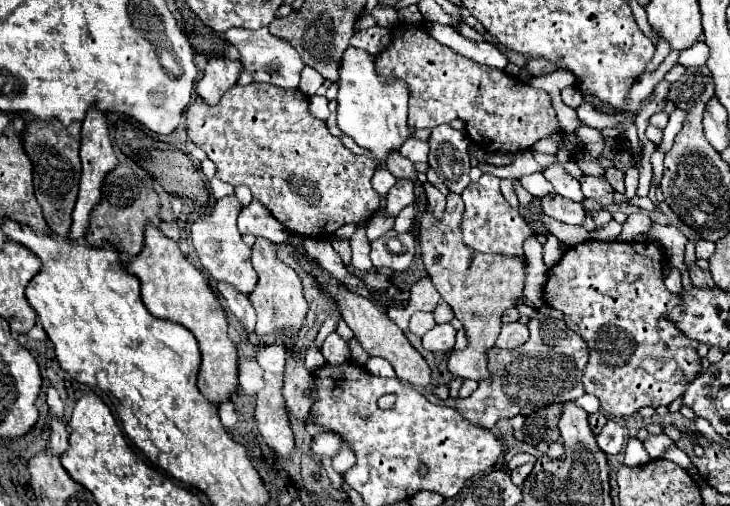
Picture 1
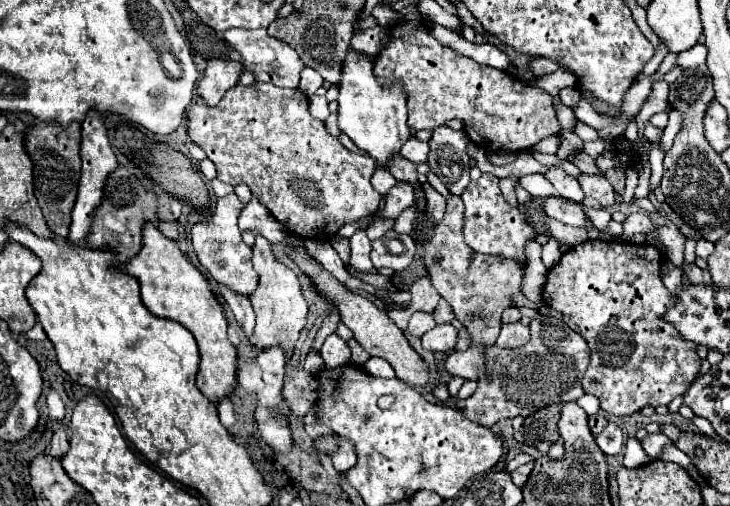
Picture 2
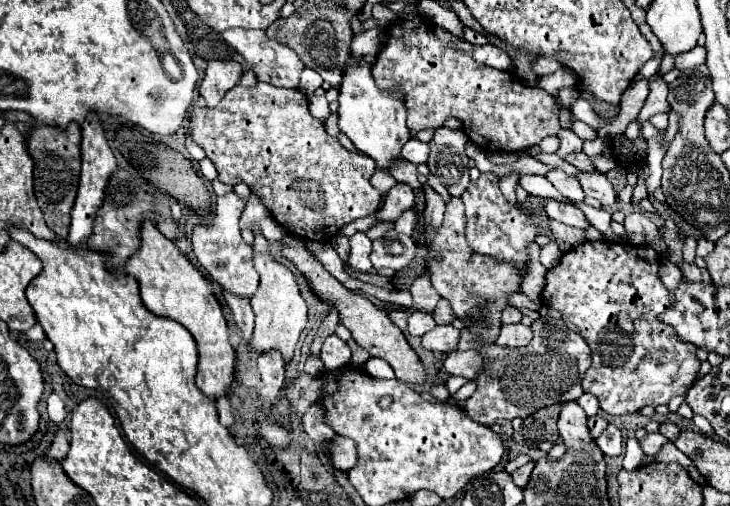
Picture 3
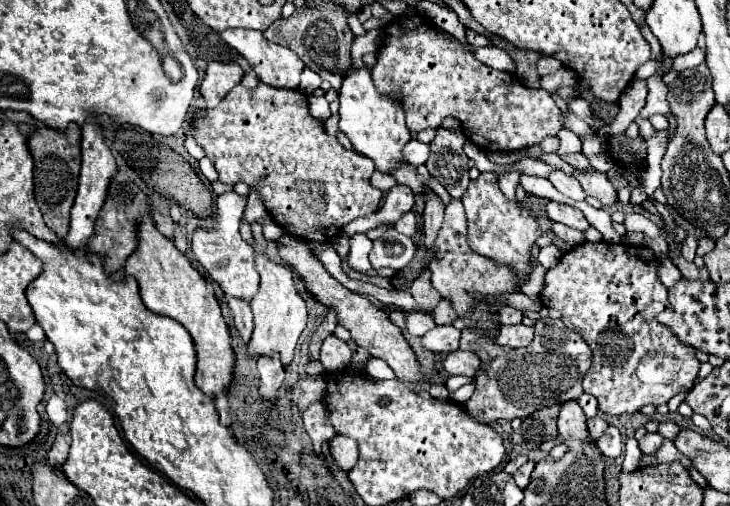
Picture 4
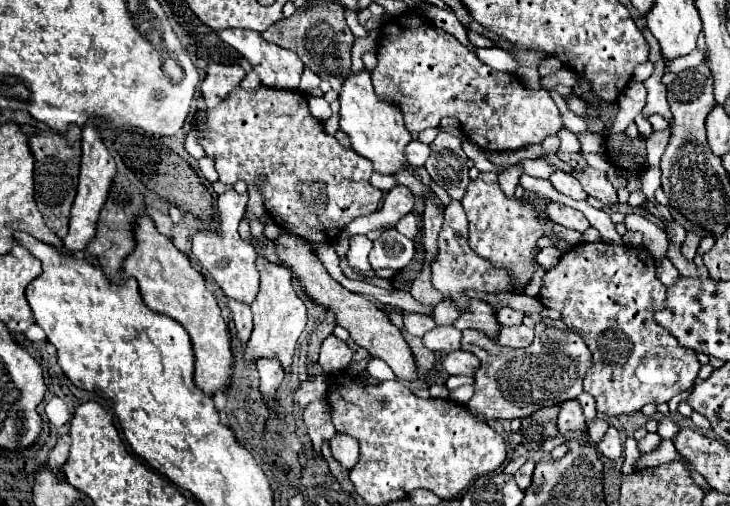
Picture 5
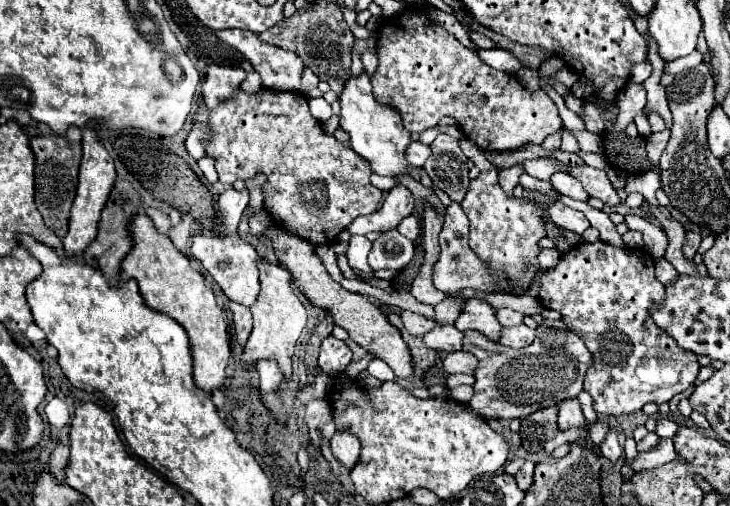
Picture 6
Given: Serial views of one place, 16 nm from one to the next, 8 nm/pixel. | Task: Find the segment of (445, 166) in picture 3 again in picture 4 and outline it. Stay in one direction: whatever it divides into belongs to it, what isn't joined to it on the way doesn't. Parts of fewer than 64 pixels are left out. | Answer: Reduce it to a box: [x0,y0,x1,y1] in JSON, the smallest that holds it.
[426,128,468,198]

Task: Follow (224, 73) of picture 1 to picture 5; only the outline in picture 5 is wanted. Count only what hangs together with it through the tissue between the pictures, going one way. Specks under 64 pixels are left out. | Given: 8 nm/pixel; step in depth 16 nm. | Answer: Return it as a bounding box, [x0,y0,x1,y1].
[202,64,246,108]

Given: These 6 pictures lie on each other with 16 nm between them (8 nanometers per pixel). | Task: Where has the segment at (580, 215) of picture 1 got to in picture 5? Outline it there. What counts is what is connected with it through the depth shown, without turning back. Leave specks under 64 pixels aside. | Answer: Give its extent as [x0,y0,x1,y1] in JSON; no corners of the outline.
[546,202,590,232]

